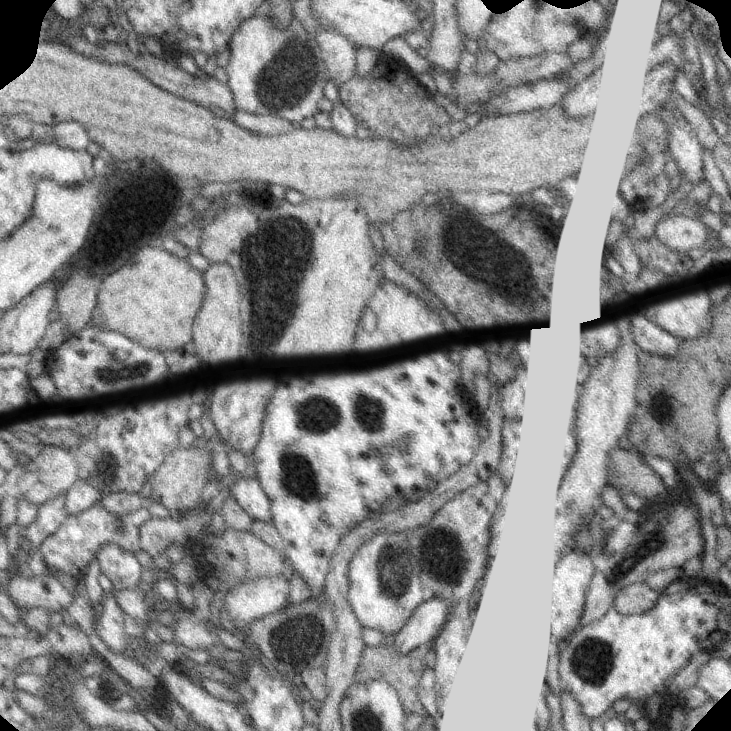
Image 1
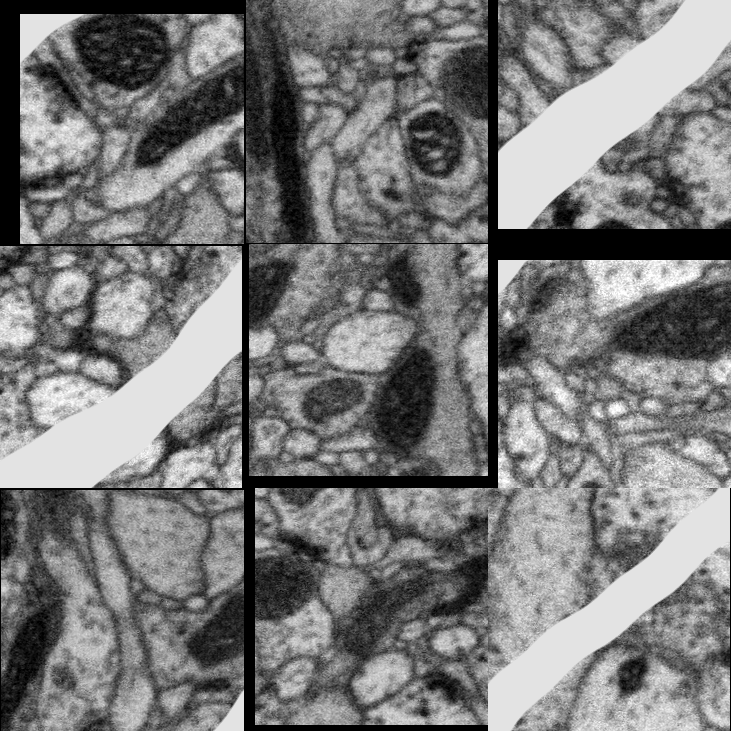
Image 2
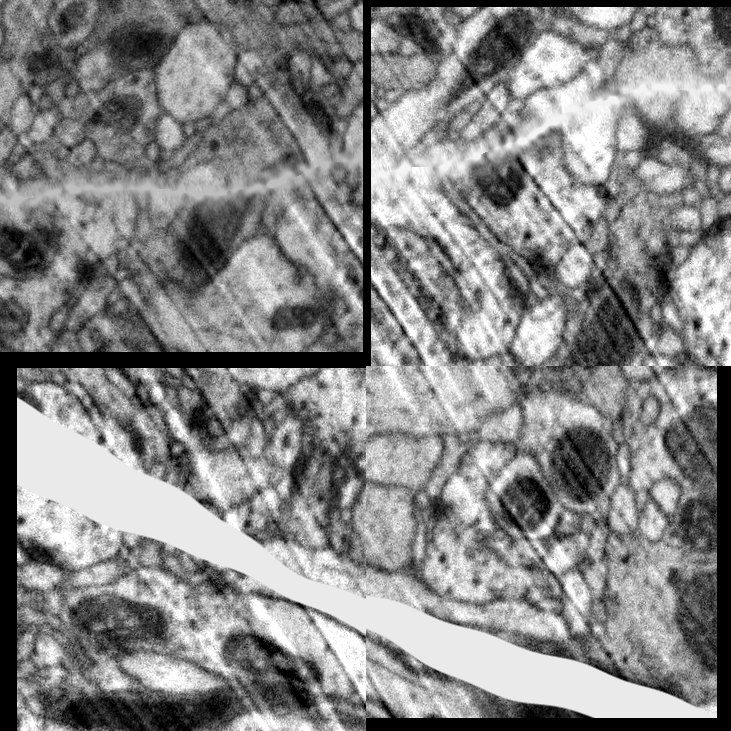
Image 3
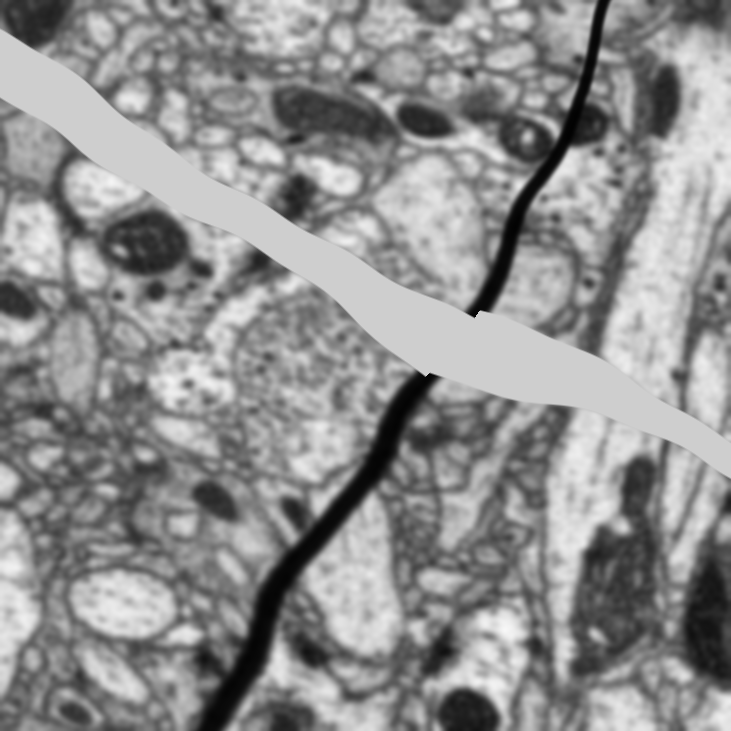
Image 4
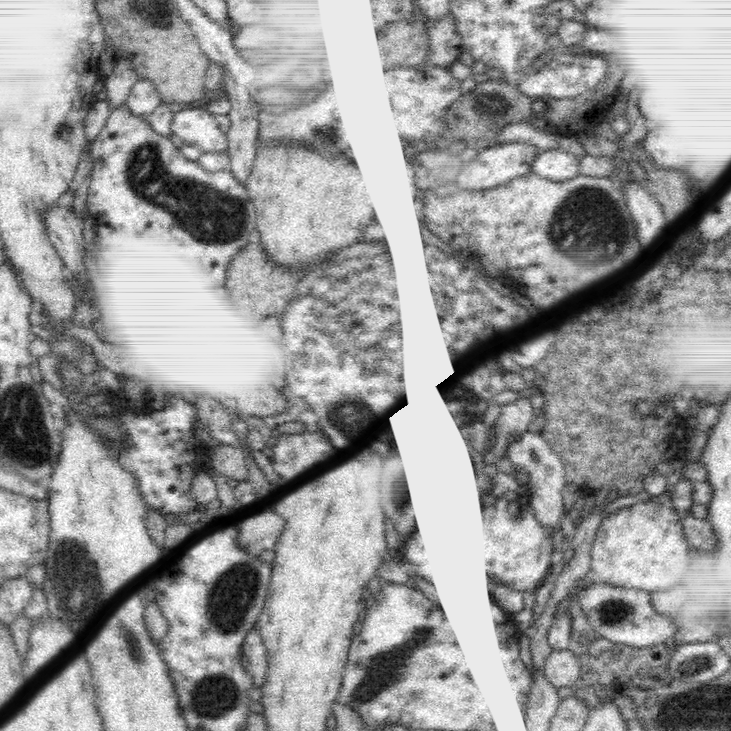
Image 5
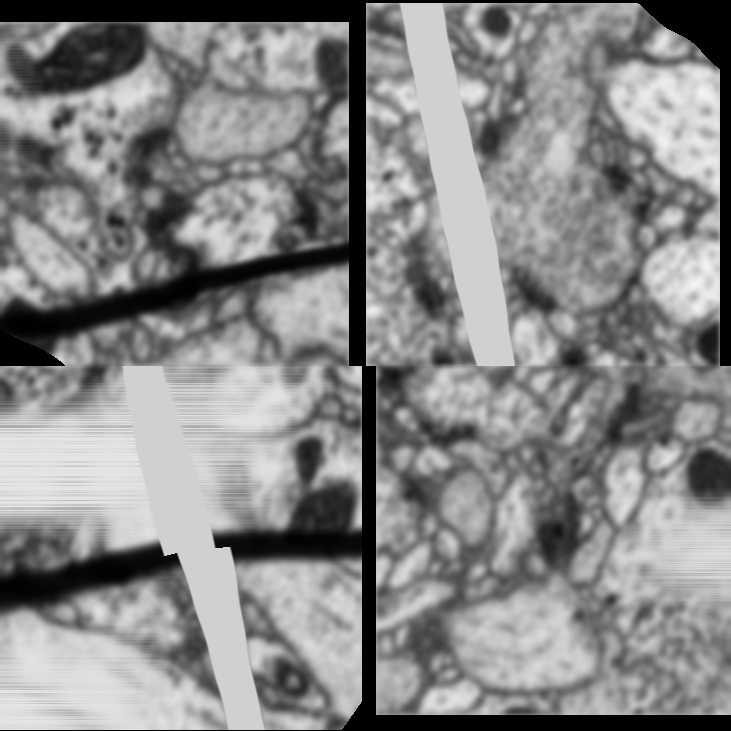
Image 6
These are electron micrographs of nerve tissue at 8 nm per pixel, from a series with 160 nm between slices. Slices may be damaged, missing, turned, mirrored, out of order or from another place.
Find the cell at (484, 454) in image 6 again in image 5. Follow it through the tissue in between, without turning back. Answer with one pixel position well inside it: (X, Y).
(446, 43)

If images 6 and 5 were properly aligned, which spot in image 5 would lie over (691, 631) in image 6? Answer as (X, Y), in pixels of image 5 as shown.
(446, 292)

